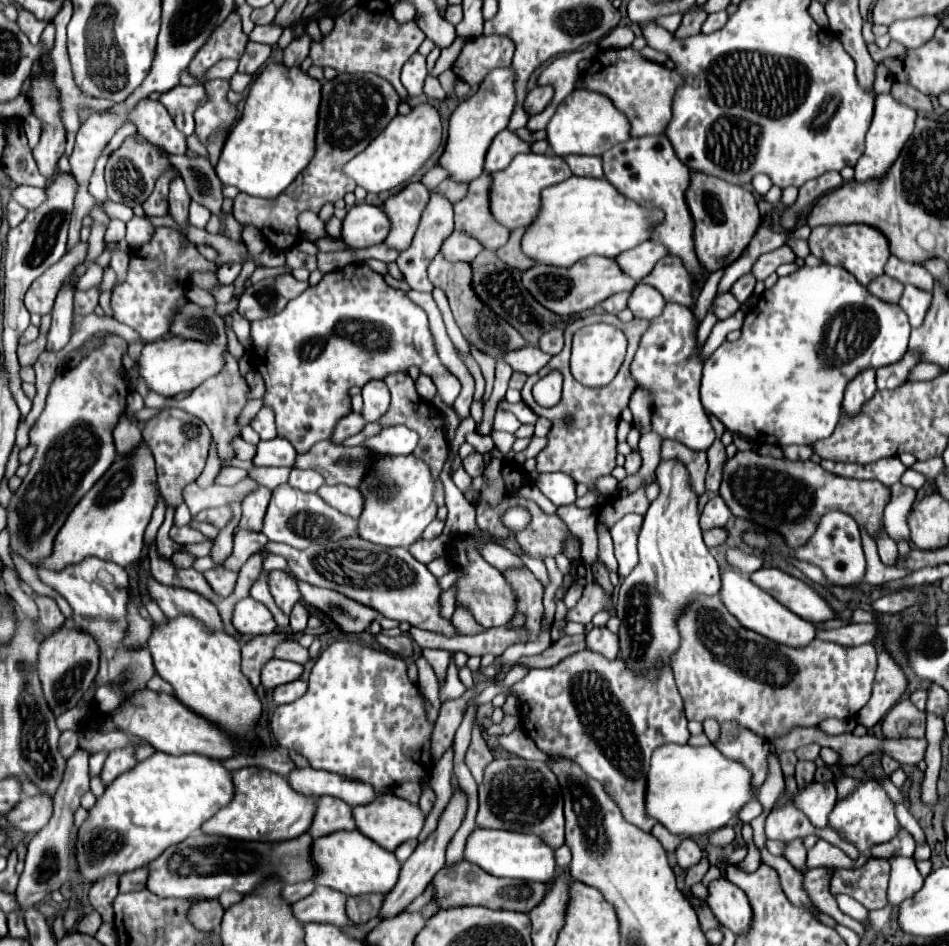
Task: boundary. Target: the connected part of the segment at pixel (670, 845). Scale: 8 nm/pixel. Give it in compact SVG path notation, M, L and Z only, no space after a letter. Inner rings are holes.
M656 824L656 826L652 828L652 836L656 836L656 838L660 840L660 844L664 846L666 852L674 852L676 846L686 838L686 836L682 836L682 834L672 834L672 832L668 832L662 824Z

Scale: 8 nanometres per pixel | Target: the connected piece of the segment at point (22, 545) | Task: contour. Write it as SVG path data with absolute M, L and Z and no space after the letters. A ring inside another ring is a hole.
M110 334L104 338L100 350L90 352L74 370L66 370L58 374L50 386L46 408L30 428L30 444L36 444L36 456L30 462L30 472L22 480L18 492L14 492L10 508L8 508L8 530L10 530L10 548L22 554L30 564L32 560L40 560L40 556L48 556L52 550L52 540L72 508L84 498L84 494L106 474L106 470L116 460L116 450L112 448L112 428L116 426L120 414L126 406L128 386L120 378L118 370L122 366L122 354L126 352L128 344Z

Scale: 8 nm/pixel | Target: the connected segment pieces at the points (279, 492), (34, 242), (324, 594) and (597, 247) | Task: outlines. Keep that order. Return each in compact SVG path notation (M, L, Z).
M280 484L274 488L268 512L264 516L264 526L262 534L270 542L284 542L294 548L308 548L312 542L314 544L324 544L324 542L336 542L344 536L356 534L356 520L350 516L342 516L324 500L320 500L318 494L306 494L300 490L294 490L290 484Z
M58 172L56 180L52 180L50 186L46 186L46 200L36 208L30 210L22 224L12 228L6 238L6 256L4 256L4 358L10 372L10 390L16 398L16 404L22 412L22 416L28 416L32 408L32 400L22 392L22 380L20 380L20 366L16 360L16 346L18 338L24 334L24 330L30 326L30 314L24 306L24 294L30 288L30 284L42 276L50 266L54 266L64 254L66 254L66 236L68 236L68 224L72 216L72 204L76 198L78 182L72 174Z
M298 580L298 590L302 594L302 602L320 614L328 616L344 634L360 634L370 628L370 624L378 618L378 612L366 608L364 604L328 588L318 588Z
M572 176L542 192L544 212L532 224L522 240L522 250L536 262L552 266L572 266L576 260L598 254L616 258L624 250L652 238L652 232L664 222L660 208L644 208L622 196L606 178Z

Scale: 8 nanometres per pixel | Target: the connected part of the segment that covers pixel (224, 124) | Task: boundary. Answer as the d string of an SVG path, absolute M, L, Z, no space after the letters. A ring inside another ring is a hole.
M216 78L204 84L206 88L206 102L194 112L196 120L196 136L202 142L202 146L208 146L208 140L224 130L230 128L236 122L238 108L236 104L230 104L226 94L230 92L230 82Z

